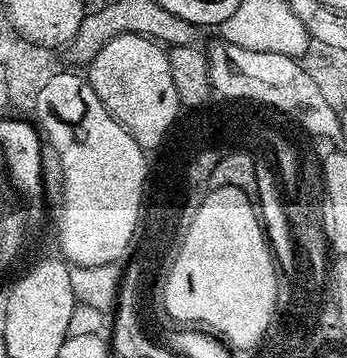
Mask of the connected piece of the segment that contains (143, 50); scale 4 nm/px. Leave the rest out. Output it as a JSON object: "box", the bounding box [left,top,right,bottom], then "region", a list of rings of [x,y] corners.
{"box":[86,32,181,147],"region":[[[124,32],[118,38],[106,42],[106,46],[98,50],[92,63],[87,65],[86,79],[94,94],[98,94],[100,108],[108,111],[107,115],[118,121],[134,137],[138,146],[150,144],[154,147],[160,142],[160,135],[170,129],[181,115],[179,96],[174,86],[174,74],[170,70],[168,53],[157,41],[150,40],[146,36],[135,36]]]}

